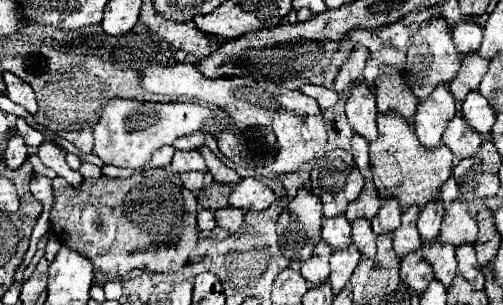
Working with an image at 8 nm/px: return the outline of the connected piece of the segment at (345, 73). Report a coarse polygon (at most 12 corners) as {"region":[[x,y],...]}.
{"region":[[355,44],[351,56],[339,68],[333,88],[343,92],[361,80],[369,50]]}

